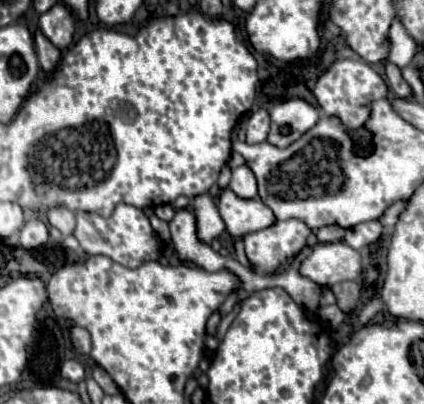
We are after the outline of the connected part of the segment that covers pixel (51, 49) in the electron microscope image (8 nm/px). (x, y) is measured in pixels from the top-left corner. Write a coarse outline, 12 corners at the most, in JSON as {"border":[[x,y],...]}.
{"border":[[41,32],[35,34],[35,50],[41,70],[53,74],[61,52]]}

